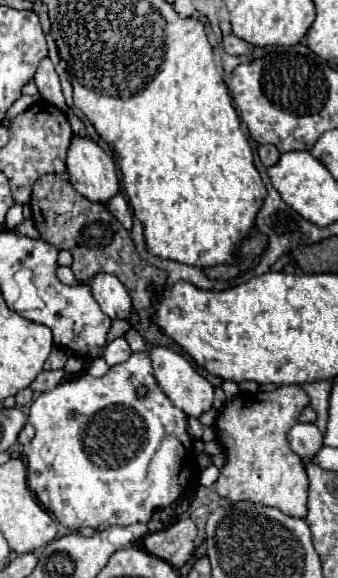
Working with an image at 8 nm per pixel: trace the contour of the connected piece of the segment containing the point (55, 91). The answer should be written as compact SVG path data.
M44 58L36 70L36 86L40 90L40 96L44 100L48 100L50 104L58 106L60 110L66 110L66 102L64 102L64 96L62 96L62 88L60 88L60 80L58 80L58 74L54 70L54 64L50 62L50 58Z

